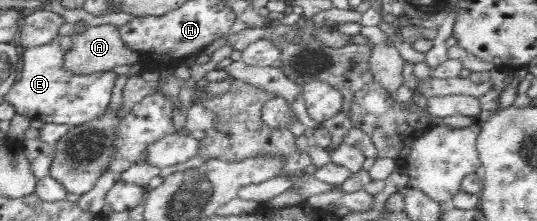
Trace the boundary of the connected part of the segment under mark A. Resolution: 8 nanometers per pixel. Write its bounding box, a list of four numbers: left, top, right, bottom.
[62,25,141,75]

